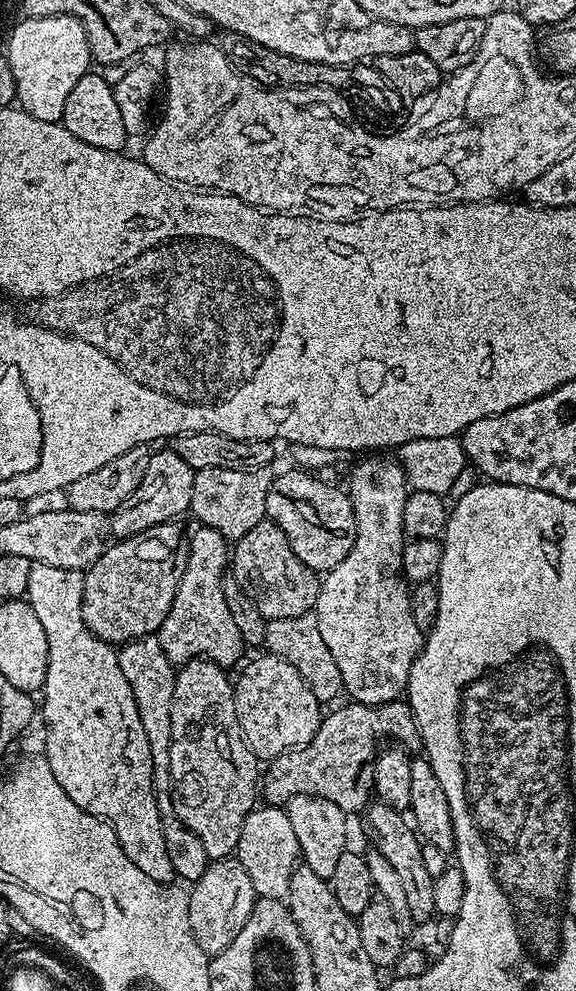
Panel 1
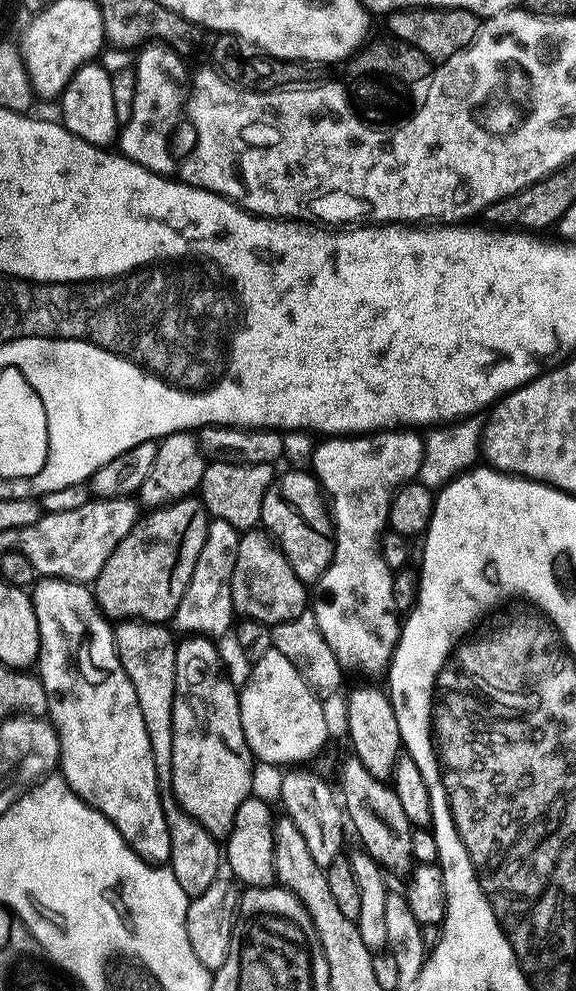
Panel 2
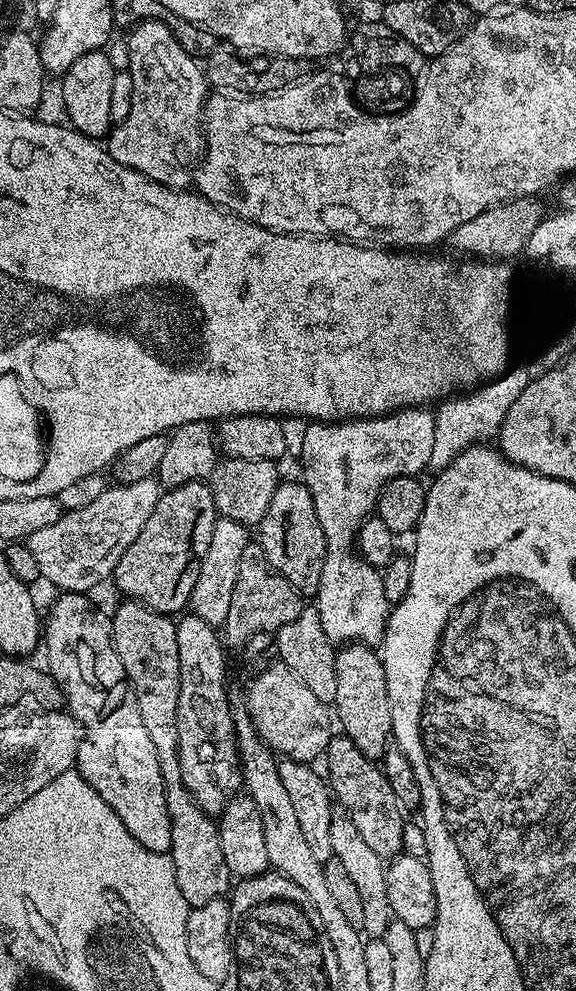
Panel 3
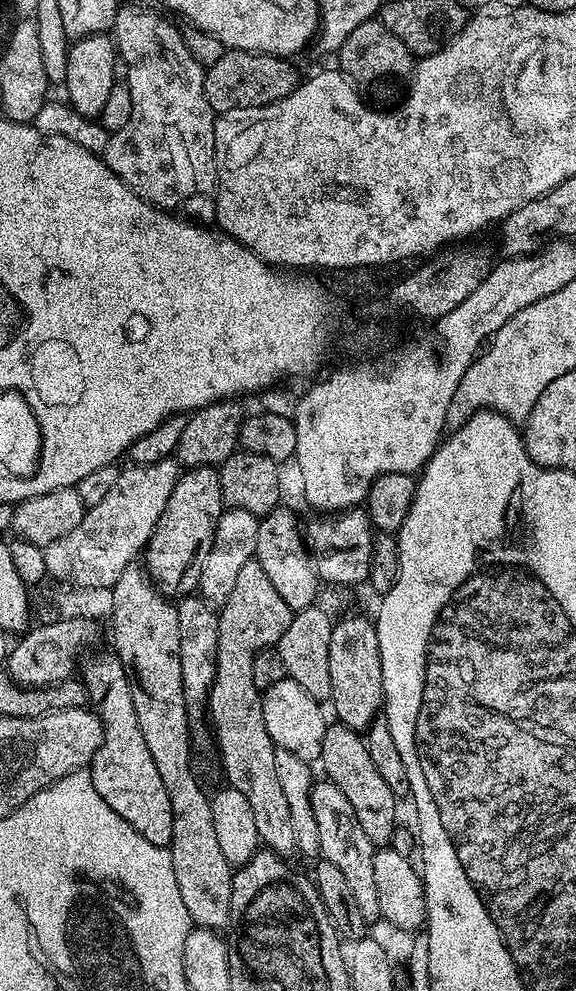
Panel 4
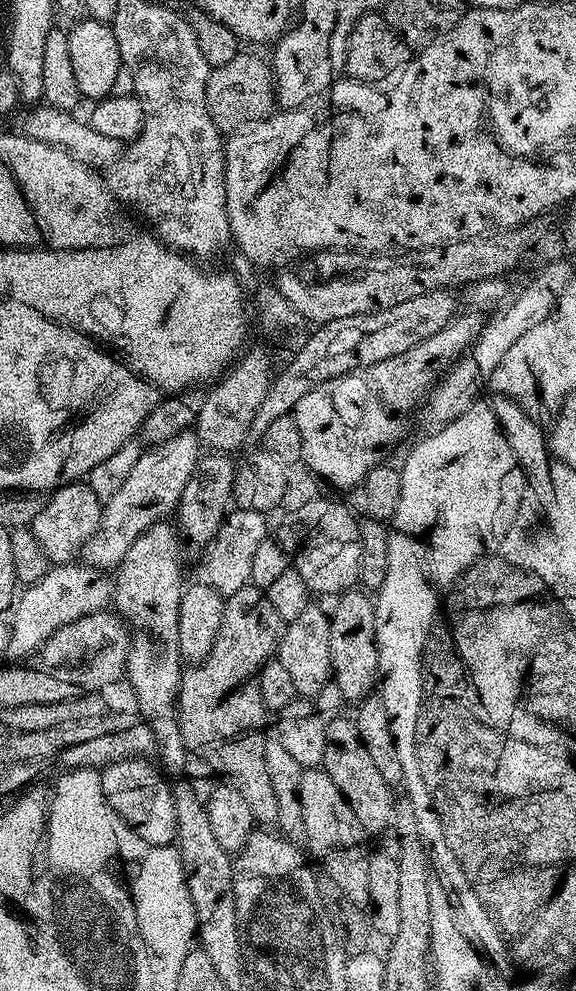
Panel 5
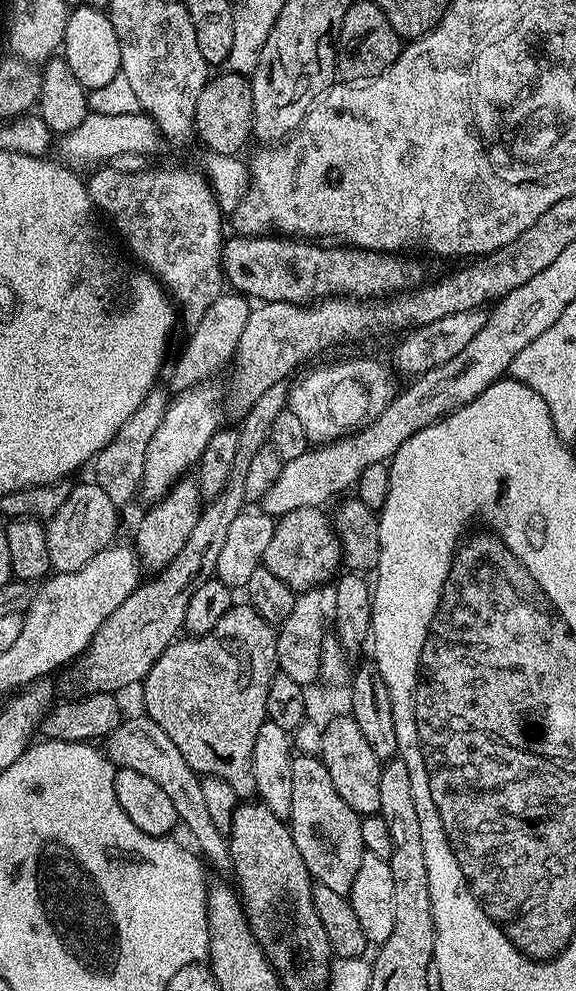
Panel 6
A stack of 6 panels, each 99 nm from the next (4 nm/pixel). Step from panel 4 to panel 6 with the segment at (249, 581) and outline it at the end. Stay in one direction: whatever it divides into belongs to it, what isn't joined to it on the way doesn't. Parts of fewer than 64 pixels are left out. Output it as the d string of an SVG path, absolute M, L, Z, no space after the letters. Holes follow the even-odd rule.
M236 602L229 612L222 614L218 626L210 634L195 638L180 638L171 643L154 662L153 668L142 681L144 688L143 711L174 741L178 751L201 777L217 776L234 789L237 798L256 796L254 782L254 738L268 719L266 694L278 671L276 655L277 629L258 610L247 602Z

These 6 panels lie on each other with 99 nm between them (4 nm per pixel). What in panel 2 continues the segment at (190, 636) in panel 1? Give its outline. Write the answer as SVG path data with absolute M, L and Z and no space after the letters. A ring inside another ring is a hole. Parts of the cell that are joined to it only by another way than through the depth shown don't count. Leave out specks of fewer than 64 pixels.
M209 519L206 542L202 542L202 554L198 554L198 562L194 562L194 574L190 574L190 586L186 586L182 602L178 602L174 617L177 633L209 638L221 638L220 636L226 635L227 632L229 635L234 624L230 582L234 578L234 562L238 562L240 537L241 533L234 526L230 526L230 522Z

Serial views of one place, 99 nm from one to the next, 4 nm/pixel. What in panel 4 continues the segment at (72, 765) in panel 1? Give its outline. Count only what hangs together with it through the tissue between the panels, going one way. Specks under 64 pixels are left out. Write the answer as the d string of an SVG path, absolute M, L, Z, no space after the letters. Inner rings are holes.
M111 651L100 652L88 661L83 661L84 689L88 692L89 701L99 716L104 727L104 741L94 754L90 771L94 790L106 798L106 806L110 806L146 842L154 842L154 846L168 848L174 834L174 818L170 810L170 794L166 794L166 786L162 786L162 777L158 774L158 766L154 766L154 758L150 758L150 749L142 738L142 730L138 730L138 718L134 714L134 698L132 682L123 662Z

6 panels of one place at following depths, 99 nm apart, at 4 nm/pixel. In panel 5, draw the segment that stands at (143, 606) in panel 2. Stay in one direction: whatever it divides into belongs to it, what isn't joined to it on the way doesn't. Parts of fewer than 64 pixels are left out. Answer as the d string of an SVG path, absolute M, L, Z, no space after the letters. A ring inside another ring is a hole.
M205 451L199 462L194 466L194 474L186 482L186 490L182 490L180 505L174 513L178 531L185 541L188 540L200 550L207 549L212 539L218 534L224 517L230 511L232 504L232 487L236 464L231 455L223 452Z

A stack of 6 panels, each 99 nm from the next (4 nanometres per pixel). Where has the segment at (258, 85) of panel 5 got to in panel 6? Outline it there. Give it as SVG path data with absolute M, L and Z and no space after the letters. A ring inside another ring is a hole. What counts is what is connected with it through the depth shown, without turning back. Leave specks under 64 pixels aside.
M221 71L221 76L213 75L208 85L198 94L198 107L194 110L194 132L209 148L209 153L218 156L236 156L239 148L250 140L252 131L252 81L247 75Z

